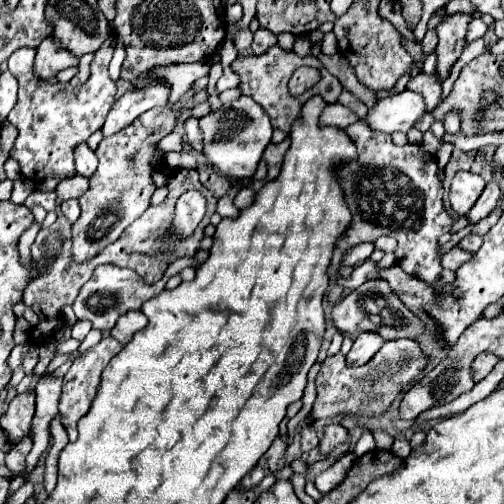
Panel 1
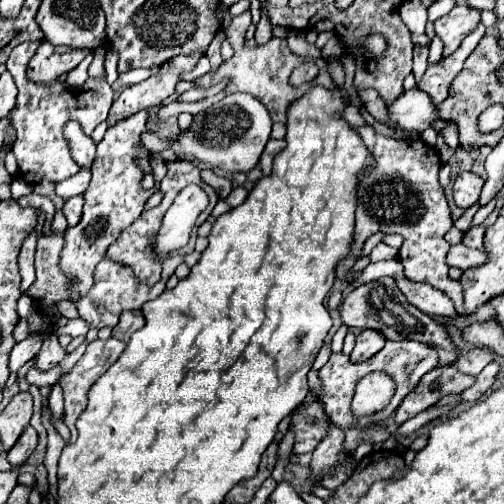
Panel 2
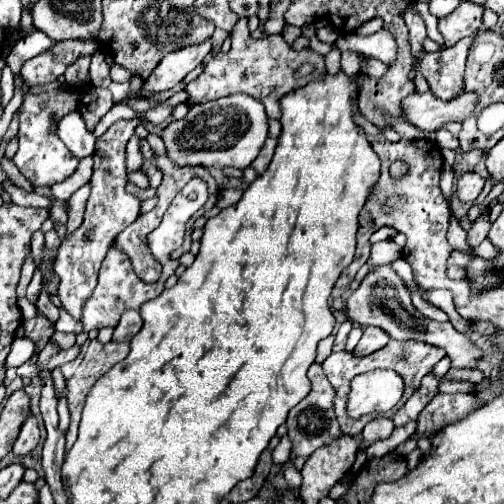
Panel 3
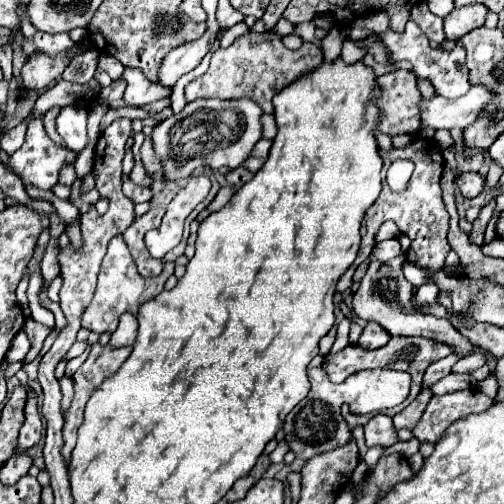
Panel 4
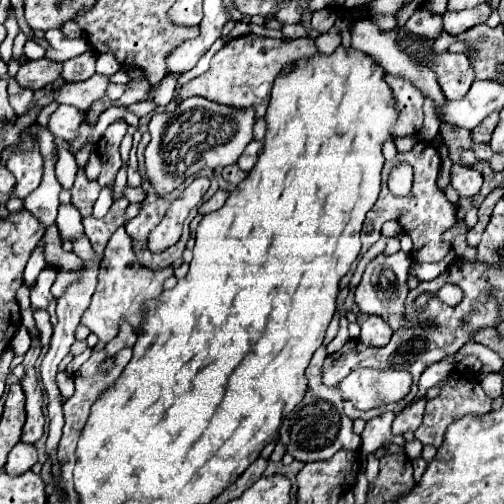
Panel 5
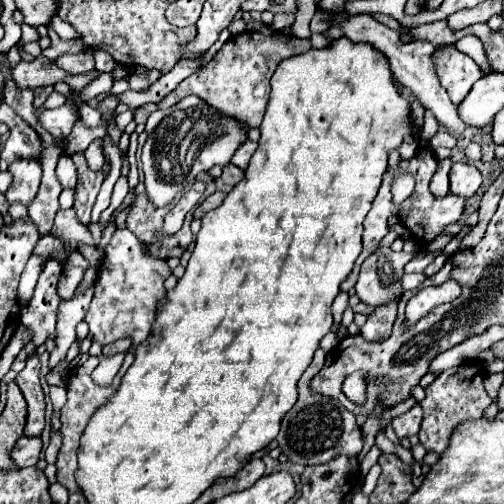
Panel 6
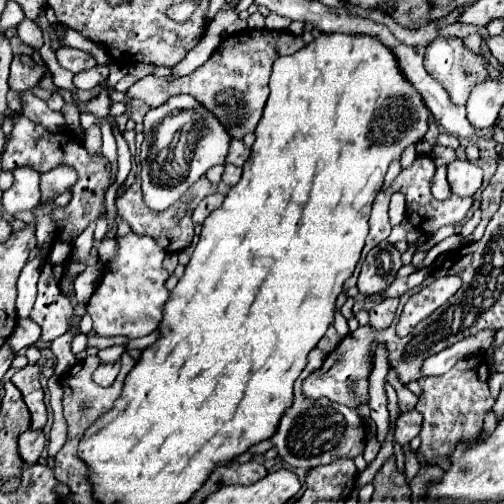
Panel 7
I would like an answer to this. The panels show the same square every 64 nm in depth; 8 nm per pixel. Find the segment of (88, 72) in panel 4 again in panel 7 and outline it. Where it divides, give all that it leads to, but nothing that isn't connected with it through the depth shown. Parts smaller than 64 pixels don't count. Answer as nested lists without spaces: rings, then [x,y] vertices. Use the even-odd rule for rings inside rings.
[[[66,46],[58,48],[56,50],[56,58],[58,58],[62,68],[66,68],[66,70],[70,70],[74,74],[96,66],[96,58],[92,54],[86,54],[86,52],[76,50],[76,48],[66,48]]]

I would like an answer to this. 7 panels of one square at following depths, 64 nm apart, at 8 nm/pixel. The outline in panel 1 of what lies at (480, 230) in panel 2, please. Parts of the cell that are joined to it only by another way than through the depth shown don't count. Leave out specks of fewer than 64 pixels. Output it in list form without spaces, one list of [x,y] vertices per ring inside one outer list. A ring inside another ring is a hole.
[[[468,234],[466,238],[460,240],[458,246],[464,248],[464,250],[470,250],[470,252],[476,252],[476,250],[482,246],[482,236],[478,236],[478,234]]]

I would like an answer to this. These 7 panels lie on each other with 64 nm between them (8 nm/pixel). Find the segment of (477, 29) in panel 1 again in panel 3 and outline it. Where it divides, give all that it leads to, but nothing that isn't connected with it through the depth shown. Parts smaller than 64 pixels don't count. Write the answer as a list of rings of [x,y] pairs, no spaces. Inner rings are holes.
[[[410,36],[410,52],[412,58],[420,56],[416,64],[428,80],[430,90],[442,100],[452,100],[464,94],[464,64],[472,40],[462,38],[458,44],[440,52],[426,52],[422,42],[424,36]]]

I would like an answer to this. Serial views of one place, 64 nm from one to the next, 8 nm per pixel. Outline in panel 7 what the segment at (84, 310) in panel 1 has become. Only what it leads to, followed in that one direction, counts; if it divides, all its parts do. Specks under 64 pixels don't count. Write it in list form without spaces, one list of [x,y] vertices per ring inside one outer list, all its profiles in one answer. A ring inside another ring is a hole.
[[[130,233],[124,237],[117,236],[116,240],[119,250],[104,268],[102,280],[88,300],[86,310],[94,320],[92,330],[98,336],[140,338],[154,332],[162,320],[162,310],[168,300],[168,290],[164,286],[168,272],[162,266],[166,252],[149,236]]]

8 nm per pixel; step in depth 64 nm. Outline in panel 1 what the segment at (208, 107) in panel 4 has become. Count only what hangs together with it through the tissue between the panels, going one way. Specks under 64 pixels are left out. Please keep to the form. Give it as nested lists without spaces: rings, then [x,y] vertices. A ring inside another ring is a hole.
[[[240,96],[238,100],[232,100],[230,104],[222,104],[220,110],[200,118],[200,130],[204,132],[204,148],[200,154],[212,166],[216,166],[220,174],[234,180],[250,178],[256,172],[262,152],[272,138],[272,124],[264,108],[260,108],[260,104],[256,104],[250,96]]]

